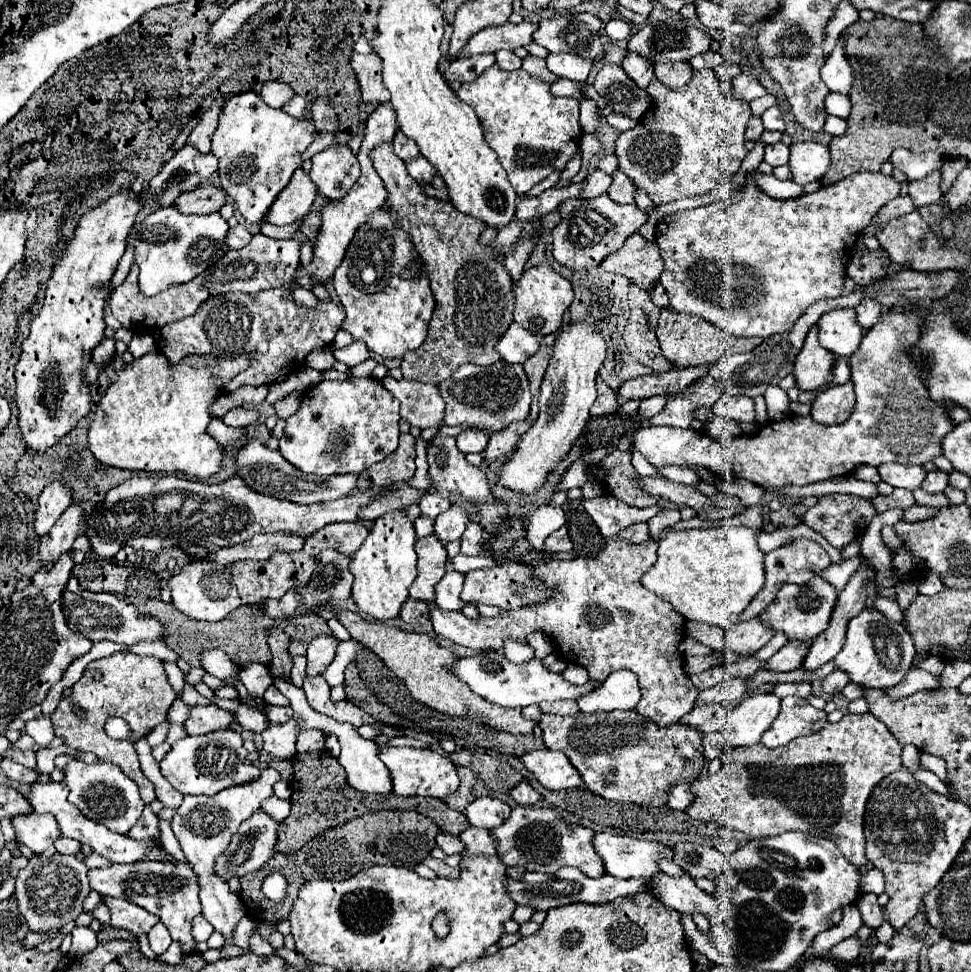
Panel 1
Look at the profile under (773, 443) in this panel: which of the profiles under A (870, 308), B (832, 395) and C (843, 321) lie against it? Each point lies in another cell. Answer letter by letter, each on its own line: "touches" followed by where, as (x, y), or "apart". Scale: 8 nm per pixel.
A: touches (876, 323)
B: touches (848, 416)
C: touches (858, 345)

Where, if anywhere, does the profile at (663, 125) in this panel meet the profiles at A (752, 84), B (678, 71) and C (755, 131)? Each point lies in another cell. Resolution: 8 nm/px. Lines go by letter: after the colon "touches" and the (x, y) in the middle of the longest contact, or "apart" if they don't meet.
A: touches (739, 97)
B: touches (671, 87)
C: touches (745, 127)

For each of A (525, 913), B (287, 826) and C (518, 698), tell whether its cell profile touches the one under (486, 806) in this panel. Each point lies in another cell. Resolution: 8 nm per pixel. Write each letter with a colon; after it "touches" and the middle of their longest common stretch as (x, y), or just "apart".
A: apart
B: touches (466, 818)
C: apart

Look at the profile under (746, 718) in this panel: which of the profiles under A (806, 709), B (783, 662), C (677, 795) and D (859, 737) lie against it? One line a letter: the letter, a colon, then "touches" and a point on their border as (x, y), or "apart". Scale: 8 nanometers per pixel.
A: touches (772, 722)
B: apart
C: apart
D: touches (746, 745)

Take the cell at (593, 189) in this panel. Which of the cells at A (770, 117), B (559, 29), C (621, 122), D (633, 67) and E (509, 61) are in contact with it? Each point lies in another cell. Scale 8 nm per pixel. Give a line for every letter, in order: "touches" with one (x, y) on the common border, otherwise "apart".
A: apart
B: apart
C: apart
D: apart
E: apart

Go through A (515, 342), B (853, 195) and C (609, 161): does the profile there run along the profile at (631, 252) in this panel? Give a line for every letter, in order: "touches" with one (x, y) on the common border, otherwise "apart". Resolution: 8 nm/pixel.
A: apart
B: touches (660, 257)
C: apart

